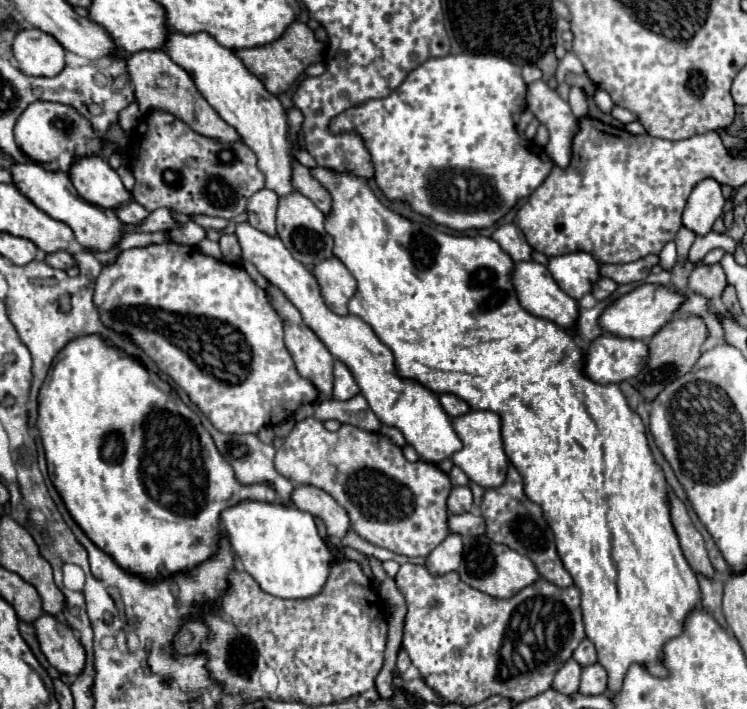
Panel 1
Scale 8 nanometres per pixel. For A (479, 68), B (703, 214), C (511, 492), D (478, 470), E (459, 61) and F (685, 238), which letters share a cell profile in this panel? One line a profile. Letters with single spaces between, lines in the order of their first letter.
A E
B
C
D
F

